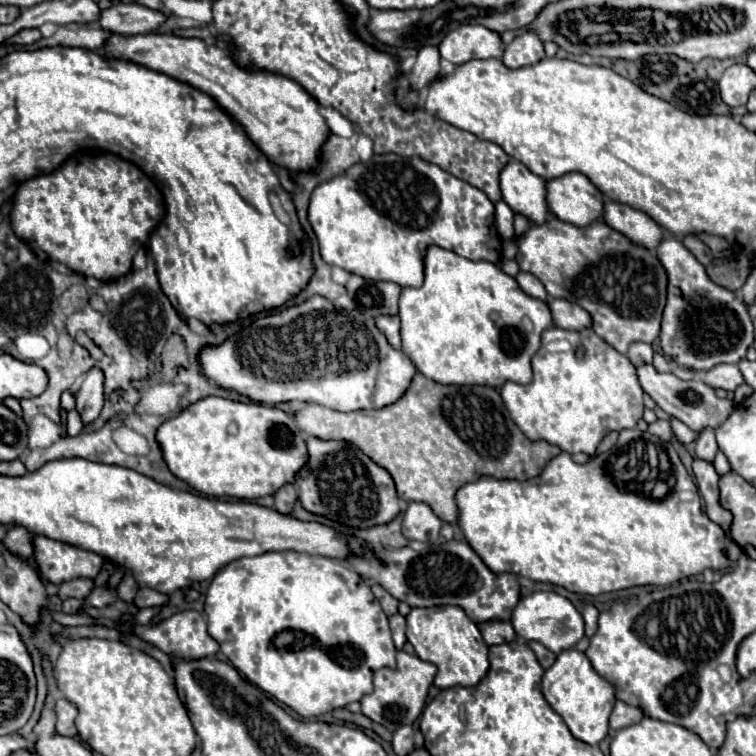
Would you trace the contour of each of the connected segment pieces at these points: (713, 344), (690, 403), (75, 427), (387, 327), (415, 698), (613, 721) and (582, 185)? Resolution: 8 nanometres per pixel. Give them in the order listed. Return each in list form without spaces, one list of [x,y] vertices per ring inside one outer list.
[[[664,234],[656,254],[668,270],[668,302],[660,330],[662,354],[694,372],[706,372],[716,364],[742,360],[754,342],[754,326],[738,294],[714,284],[706,268],[674,234]]]
[[[642,366],[638,368],[638,378],[640,378],[640,386],[644,392],[648,392],[654,402],[664,410],[668,412],[670,416],[676,416],[680,418],[688,428],[692,428],[696,434],[700,434],[702,430],[706,428],[712,428],[716,430],[718,426],[724,424],[724,420],[732,414],[734,410],[734,402],[724,398],[720,400],[714,390],[704,384],[700,378],[694,378],[694,380],[680,380],[676,378],[674,374],[666,372],[666,374],[660,374],[654,370],[654,366]]]
[[[78,410],[68,412],[68,434],[80,434],[84,430],[84,422],[78,414]]]
[[[380,316],[376,318],[376,326],[386,336],[392,348],[400,348],[400,318],[398,316]]]
[[[398,652],[396,660],[398,660],[396,668],[380,668],[374,672],[374,692],[362,696],[360,700],[362,714],[382,724],[390,732],[394,732],[398,726],[412,724],[422,714],[422,708],[428,698],[428,688],[436,676],[436,666],[420,660],[418,656]]]
[[[618,700],[618,702],[614,704],[612,714],[610,714],[610,730],[616,732],[616,730],[620,730],[620,728],[624,728],[624,726],[632,726],[632,724],[640,722],[642,718],[644,718],[644,714],[642,714],[640,708],[630,706],[630,704]]]
[[[564,174],[546,180],[548,210],[564,222],[584,226],[584,222],[600,218],[600,202],[604,202],[604,196],[582,174]]]

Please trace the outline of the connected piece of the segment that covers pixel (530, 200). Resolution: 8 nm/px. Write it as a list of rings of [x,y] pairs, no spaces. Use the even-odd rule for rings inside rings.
[[[510,160],[500,170],[500,192],[514,212],[524,214],[532,222],[544,222],[544,218],[552,216],[544,210],[544,180],[516,160]]]

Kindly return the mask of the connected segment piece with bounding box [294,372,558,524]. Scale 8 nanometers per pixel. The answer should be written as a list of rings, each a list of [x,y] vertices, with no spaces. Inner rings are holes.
[[[416,372],[416,376],[412,378],[412,384],[408,386],[408,390],[406,390],[396,402],[392,402],[392,404],[388,404],[388,406],[384,406],[384,408],[380,408],[380,410],[336,412],[336,410],[322,408],[320,404],[302,404],[300,408],[294,410],[294,422],[296,422],[296,426],[298,426],[302,432],[306,432],[306,434],[310,434],[310,436],[316,436],[316,438],[320,438],[320,440],[344,440],[344,442],[350,442],[350,444],[358,446],[368,458],[372,458],[378,466],[382,466],[382,468],[394,478],[394,482],[396,482],[396,492],[398,492],[398,496],[400,496],[402,500],[406,500],[406,502],[424,502],[424,504],[428,504],[428,506],[432,508],[432,512],[434,512],[440,520],[450,522],[450,524],[456,524],[456,500],[454,500],[454,496],[456,496],[456,490],[458,490],[462,484],[474,482],[474,480],[478,480],[478,478],[484,476],[484,474],[486,474],[486,476],[494,476],[494,478],[512,478],[512,480],[536,478],[536,476],[542,472],[542,468],[546,466],[546,462],[552,460],[552,458],[558,454],[558,446],[552,446],[552,444],[542,442],[542,440],[540,440],[540,442],[532,442],[532,440],[528,440],[528,438],[520,432],[520,428],[512,422],[512,418],[510,418],[510,414],[508,414],[508,410],[506,410],[502,398],[500,398],[500,392],[498,392],[496,388],[490,388],[490,386],[444,386],[444,384],[438,384],[438,382],[430,380],[430,378],[426,378],[426,376],[420,374],[420,372]]]

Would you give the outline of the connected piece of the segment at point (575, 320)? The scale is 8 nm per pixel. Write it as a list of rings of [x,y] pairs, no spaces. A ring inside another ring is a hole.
[[[552,298],[552,300],[548,300],[548,306],[550,306],[554,322],[560,328],[584,330],[586,324],[588,324],[588,328],[592,326],[592,318],[588,318],[588,322],[586,322],[586,310],[580,308],[578,304],[572,304],[568,300],[556,300],[556,298]]]

